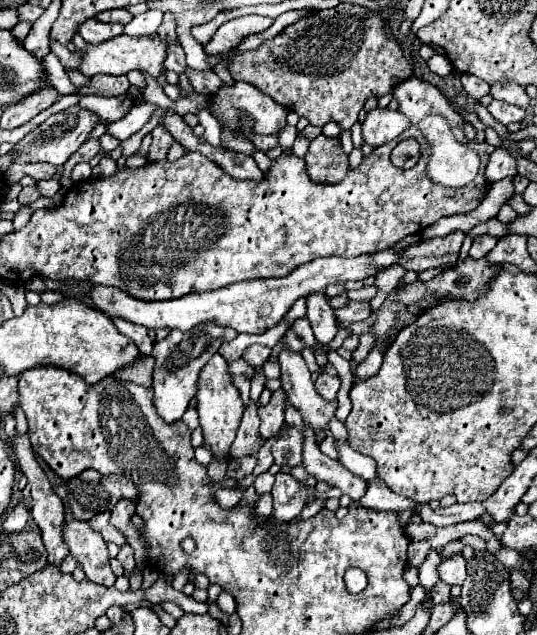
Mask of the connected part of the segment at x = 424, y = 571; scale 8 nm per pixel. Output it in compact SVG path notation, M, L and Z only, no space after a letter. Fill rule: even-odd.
M429 549L423 565L419 567L419 581L421 581L421 585L426 589L427 599L431 599L431 589L439 581L437 573L435 573L435 567L437 567L437 551Z

